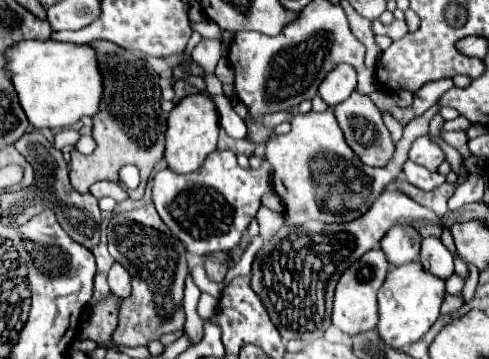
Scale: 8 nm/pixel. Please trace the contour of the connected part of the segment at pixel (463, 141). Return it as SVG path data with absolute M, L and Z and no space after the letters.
M445 132L445 134L441 134L441 138L447 144L451 144L453 148L457 148L461 156L465 156L465 158L471 156L471 152L467 150L467 136L465 136L465 132Z

